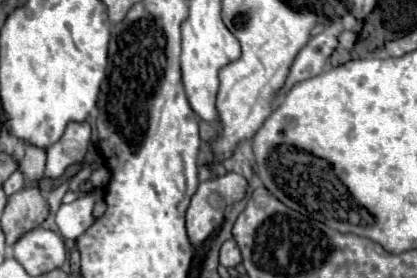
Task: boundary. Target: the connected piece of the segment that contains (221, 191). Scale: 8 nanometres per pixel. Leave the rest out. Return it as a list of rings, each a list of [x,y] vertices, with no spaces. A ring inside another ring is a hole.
[[[228,172],[206,182],[200,182],[186,212],[186,232],[192,244],[200,244],[212,236],[222,224],[228,206],[246,196],[248,182],[244,176]]]

